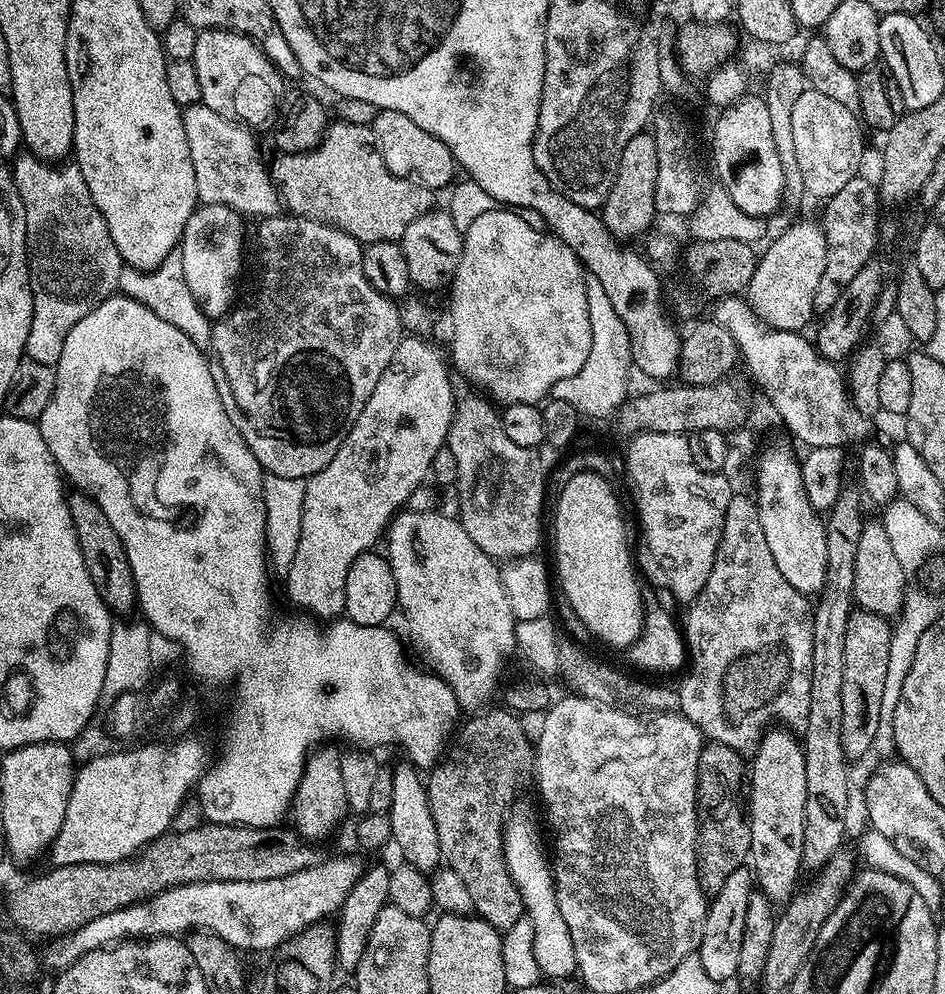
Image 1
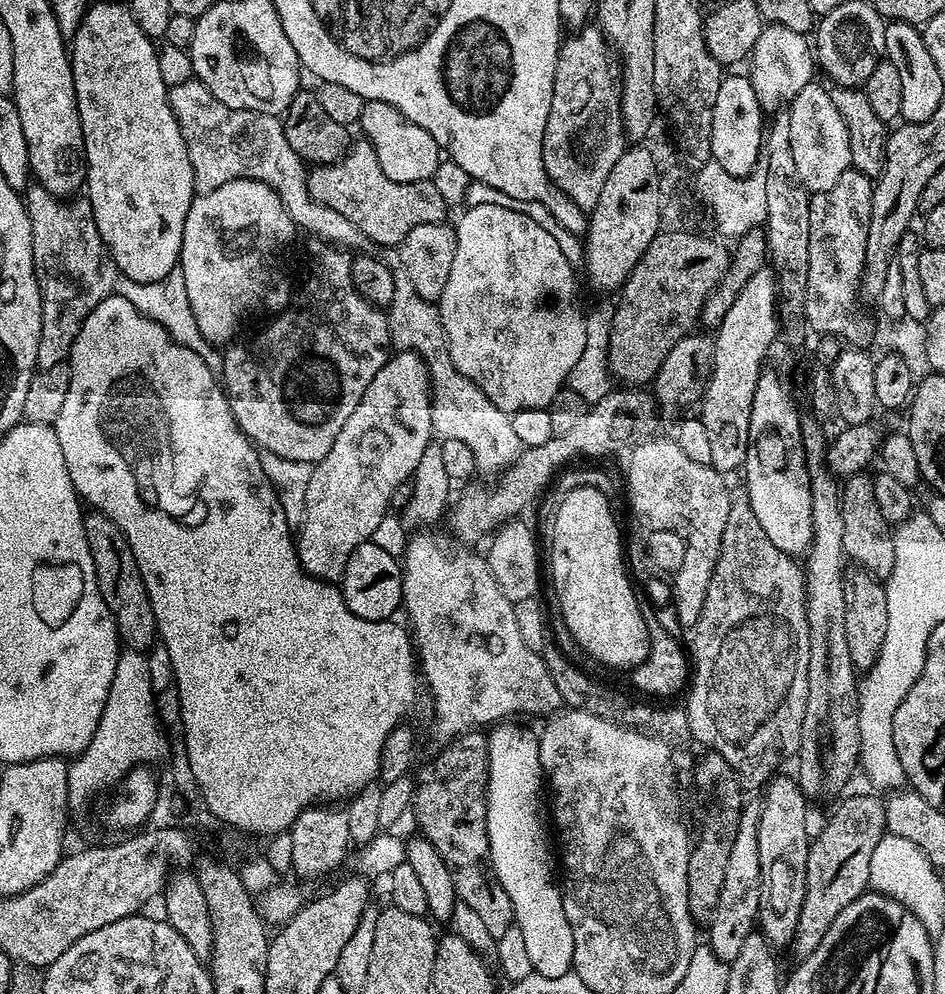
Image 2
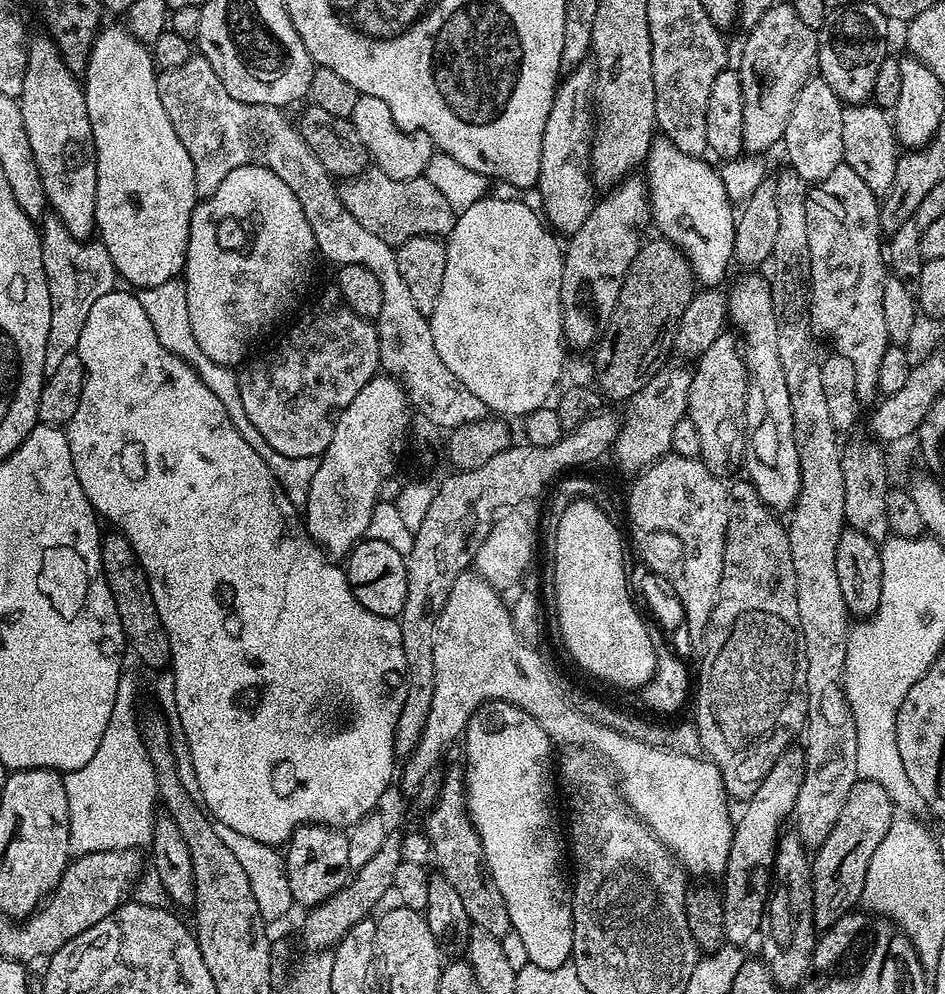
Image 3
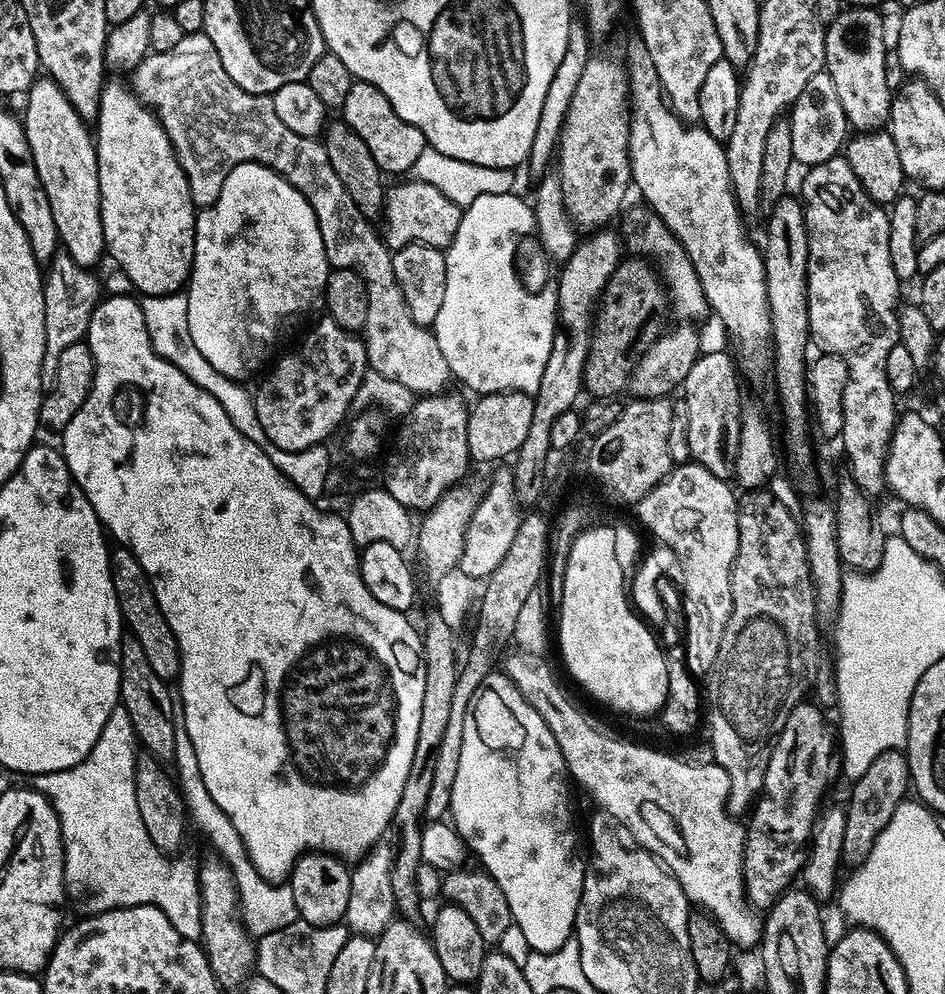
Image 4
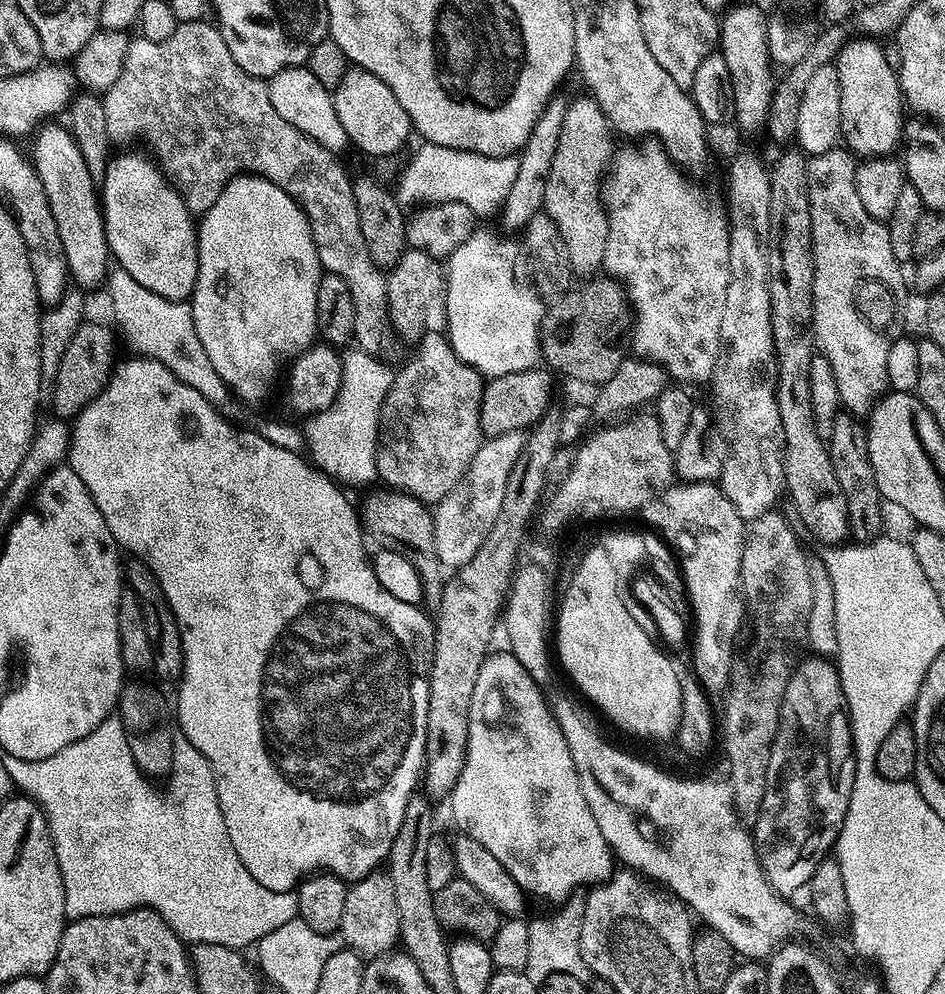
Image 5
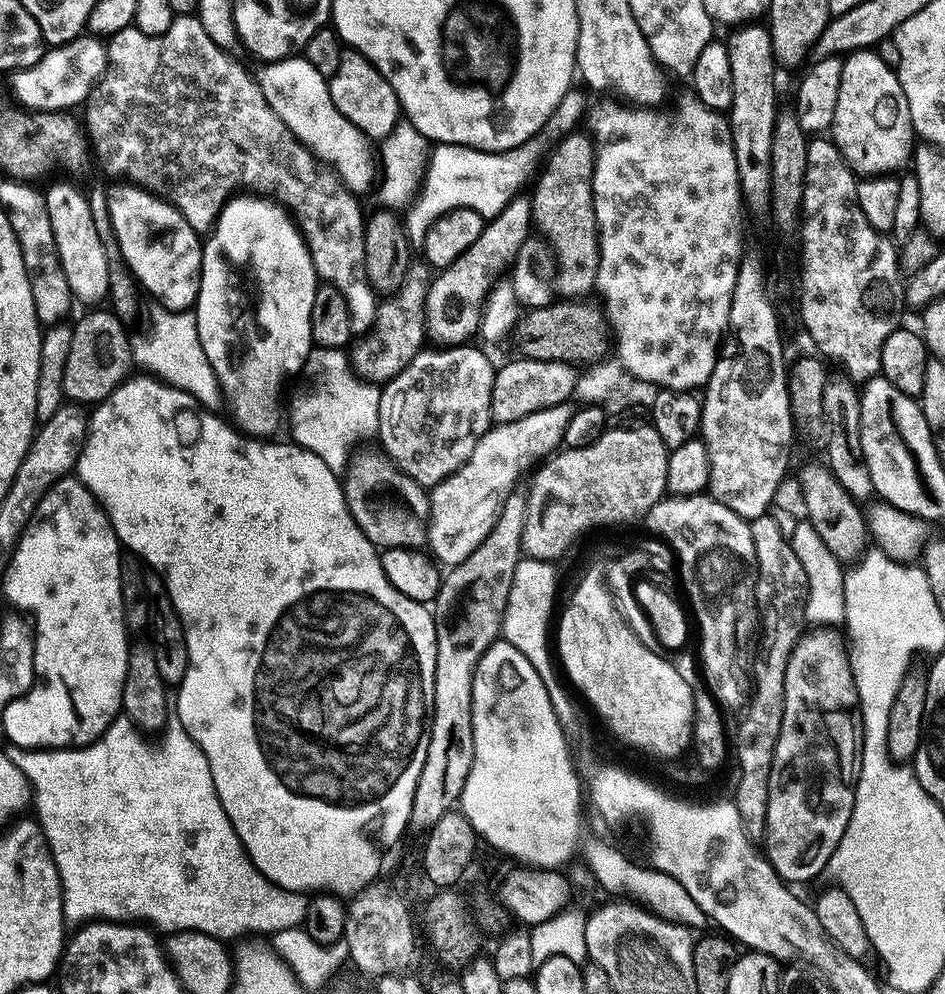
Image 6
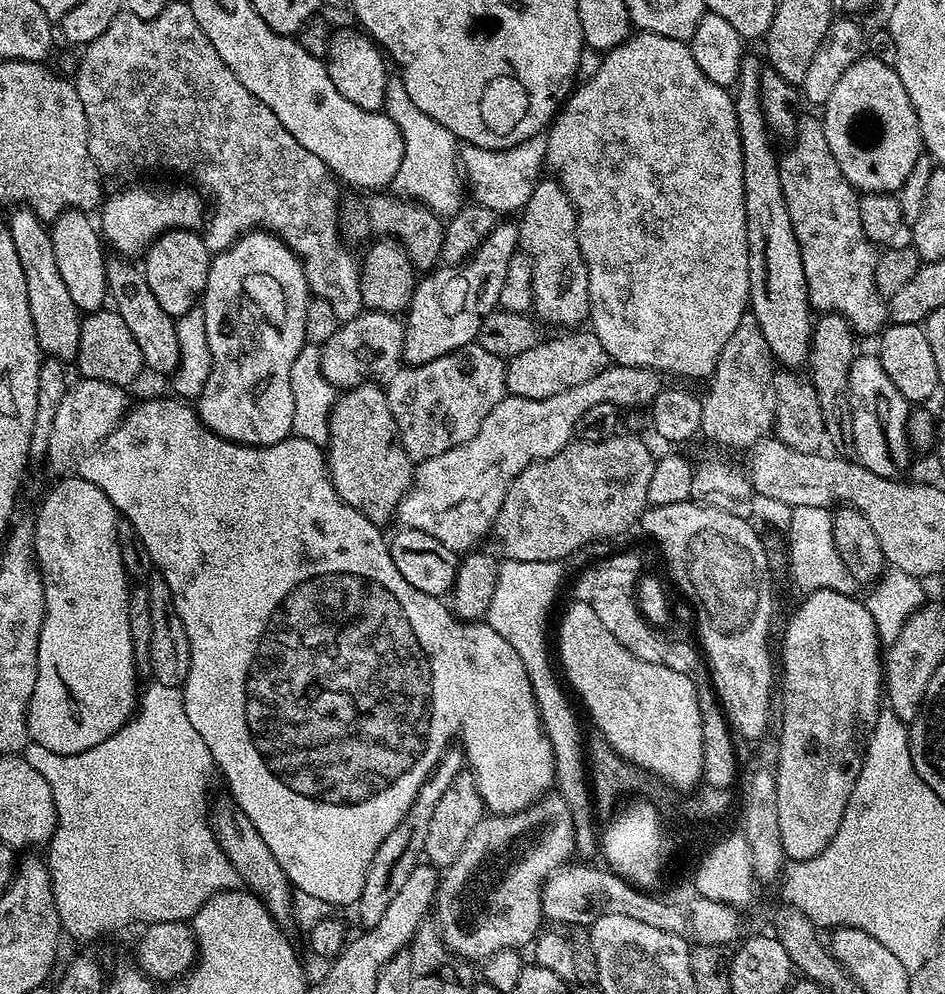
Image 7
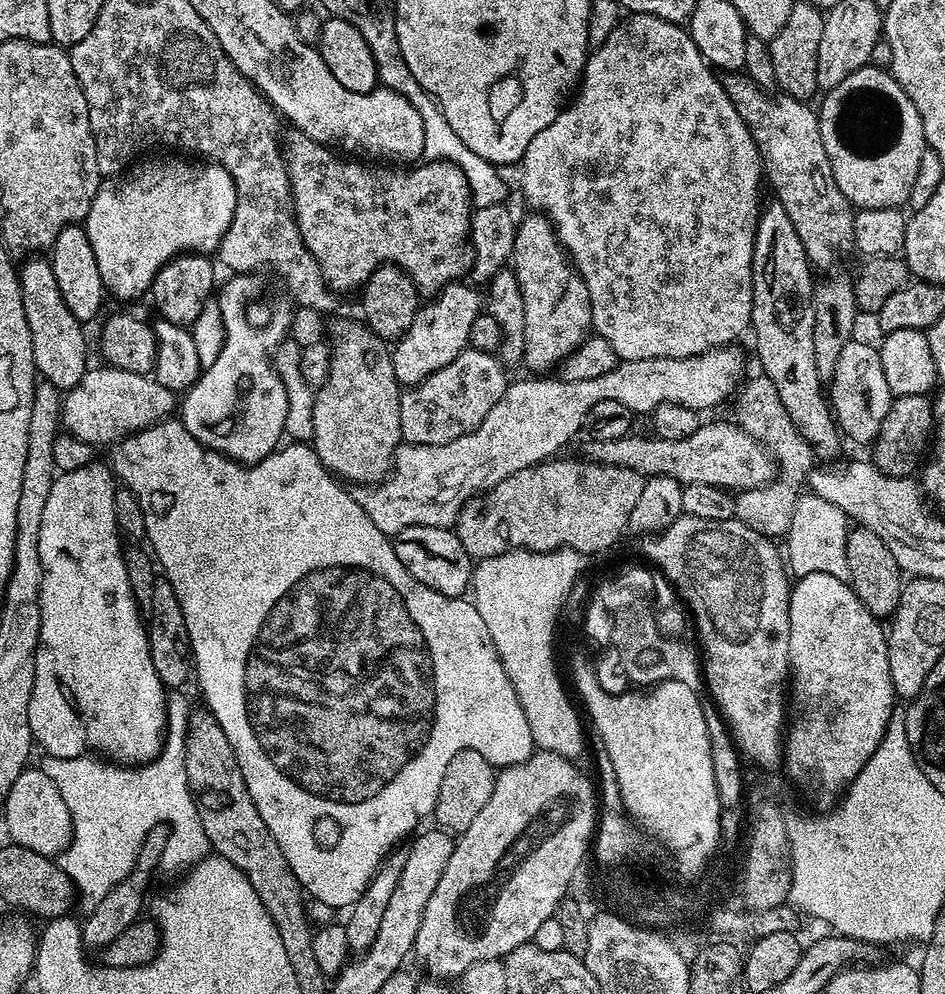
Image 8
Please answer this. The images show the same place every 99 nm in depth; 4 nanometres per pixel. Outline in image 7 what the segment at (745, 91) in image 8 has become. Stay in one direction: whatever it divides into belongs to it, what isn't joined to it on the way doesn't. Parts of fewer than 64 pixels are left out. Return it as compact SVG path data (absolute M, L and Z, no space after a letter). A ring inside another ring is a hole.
M801 119L796 139L791 141L788 153L779 157L780 181L782 194L786 198L786 210L790 214L790 222L794 226L794 234L798 242L798 250L802 254L802 270L806 274L808 302L817 313L836 312L845 316L852 325L853 332L879 333L889 319L888 305L885 297L876 295L876 258L877 245L866 238L866 230L862 230L862 218L858 218L860 196L838 170L838 162L834 162L834 154L830 154L830 146L826 142L824 125L819 119Z

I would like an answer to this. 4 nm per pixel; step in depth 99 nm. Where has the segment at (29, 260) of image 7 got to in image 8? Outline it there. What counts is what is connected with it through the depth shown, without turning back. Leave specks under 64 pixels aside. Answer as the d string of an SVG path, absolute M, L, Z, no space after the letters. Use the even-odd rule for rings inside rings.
M32 258L29 264L20 264L18 275L22 290L22 310L26 310L26 326L30 326L30 342L34 350L37 373L61 390L78 386L90 367L88 344L84 341L85 325L66 307L62 290L54 278L52 261L48 258Z

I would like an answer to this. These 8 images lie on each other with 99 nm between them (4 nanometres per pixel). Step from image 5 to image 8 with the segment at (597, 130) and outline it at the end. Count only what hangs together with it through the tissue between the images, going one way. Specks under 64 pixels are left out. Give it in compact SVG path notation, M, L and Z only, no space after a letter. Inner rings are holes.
M543 214L528 215L532 216L521 219L516 225L510 267L518 278L518 286L522 286L522 307L526 310L526 342L522 364L532 371L529 373L544 374L547 368L555 369L593 331L592 307L590 290L586 290L586 282L572 267L548 217Z

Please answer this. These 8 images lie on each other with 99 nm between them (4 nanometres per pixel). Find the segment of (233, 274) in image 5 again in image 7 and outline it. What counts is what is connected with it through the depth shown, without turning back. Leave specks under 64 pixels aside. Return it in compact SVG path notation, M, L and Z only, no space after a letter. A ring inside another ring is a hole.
M247 232L231 248L212 256L212 268L202 297L212 369L194 407L200 421L214 434L252 448L268 448L293 435L294 395L290 370L306 345L304 319L309 299L308 283L300 260L271 232Z

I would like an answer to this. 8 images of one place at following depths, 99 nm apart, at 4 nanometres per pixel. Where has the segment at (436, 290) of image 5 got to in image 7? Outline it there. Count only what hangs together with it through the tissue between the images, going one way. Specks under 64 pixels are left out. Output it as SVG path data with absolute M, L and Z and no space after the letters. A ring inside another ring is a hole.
M361 311L350 322L340 325L340 329L319 345L321 372L327 382L336 390L356 388L357 385L375 381L376 376L387 377L401 363L404 354L405 321L390 312Z

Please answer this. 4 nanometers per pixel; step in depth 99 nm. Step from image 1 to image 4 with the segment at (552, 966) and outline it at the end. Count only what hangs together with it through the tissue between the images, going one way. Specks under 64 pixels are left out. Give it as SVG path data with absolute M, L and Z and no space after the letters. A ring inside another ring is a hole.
M493 670L478 686L476 695L470 701L465 718L464 741L468 744L468 780L472 780L472 838L466 842L467 847L481 860L483 871L498 882L502 894L506 894L506 902L510 906L512 922L526 934L526 942L533 952L557 952L567 940L573 939L576 926L576 915L582 898L582 882L584 881L584 865L586 863L582 852L576 849L576 832L572 829L572 800L568 797L570 777L568 767L564 764L562 750L558 742L554 742L554 734L550 734L550 726L530 706L530 702L518 690L518 686L503 671Z

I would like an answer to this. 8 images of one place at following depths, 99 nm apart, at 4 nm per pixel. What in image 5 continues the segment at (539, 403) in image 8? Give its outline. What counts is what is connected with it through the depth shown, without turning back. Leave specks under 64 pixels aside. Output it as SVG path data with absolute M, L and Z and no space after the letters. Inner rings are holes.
M507 432L502 436L485 439L458 486L435 505L432 517L434 542L438 558L444 563L445 569L455 570L470 562L486 536L490 534L498 512L502 510L506 478L510 478L510 470L514 470L514 462L518 462L518 454L522 454L525 443L524 432Z

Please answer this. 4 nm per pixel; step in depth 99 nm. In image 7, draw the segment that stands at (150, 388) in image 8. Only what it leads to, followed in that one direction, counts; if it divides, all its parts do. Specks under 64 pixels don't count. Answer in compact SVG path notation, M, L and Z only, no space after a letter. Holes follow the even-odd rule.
M77 379L69 387L67 394L58 405L58 414L54 418L54 426L50 429L50 446L46 457L46 465L56 474L68 474L73 471L74 461L84 453L92 451L101 444L110 433L120 425L130 401L123 387L108 381Z

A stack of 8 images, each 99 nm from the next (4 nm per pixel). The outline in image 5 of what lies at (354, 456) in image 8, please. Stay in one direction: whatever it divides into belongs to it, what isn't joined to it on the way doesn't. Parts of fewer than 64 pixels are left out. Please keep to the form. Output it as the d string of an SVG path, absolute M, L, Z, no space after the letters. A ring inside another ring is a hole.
M383 491L374 493L365 502L364 512L362 508L363 527L367 531L369 528L378 539L384 540L380 542L387 542L389 545L395 546L401 554L410 558L414 570L418 570L418 574L422 578L423 603L429 609L436 610L444 593L446 569L444 563L438 558L438 550L434 542L433 513L430 511L429 505L415 500L412 496L407 496L405 492Z

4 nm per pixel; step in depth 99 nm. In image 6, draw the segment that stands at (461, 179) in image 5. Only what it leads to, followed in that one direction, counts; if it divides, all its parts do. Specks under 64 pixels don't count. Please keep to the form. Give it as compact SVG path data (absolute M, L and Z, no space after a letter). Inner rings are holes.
M569 88L539 131L510 150L488 152L467 144L435 145L416 201L408 206L403 217L409 247L414 250L423 249L425 235L432 223L450 209L472 209L485 220L497 216L513 197L524 190L526 182L529 183L535 177L551 146L571 135L577 129L575 126L579 120L581 123L590 99L588 100L585 89L582 91L578 88Z

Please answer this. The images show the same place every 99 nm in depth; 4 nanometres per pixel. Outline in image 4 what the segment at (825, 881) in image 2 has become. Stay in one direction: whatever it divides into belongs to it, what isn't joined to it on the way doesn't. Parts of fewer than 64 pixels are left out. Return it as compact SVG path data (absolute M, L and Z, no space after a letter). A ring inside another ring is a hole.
M893 750L878 754L874 762L870 762L870 770L862 774L860 780L851 785L852 797L846 803L846 826L842 838L842 860L845 865L855 866L863 862L866 854L870 854L872 844L878 834L890 822L894 810L910 792L908 775L908 758L903 751Z

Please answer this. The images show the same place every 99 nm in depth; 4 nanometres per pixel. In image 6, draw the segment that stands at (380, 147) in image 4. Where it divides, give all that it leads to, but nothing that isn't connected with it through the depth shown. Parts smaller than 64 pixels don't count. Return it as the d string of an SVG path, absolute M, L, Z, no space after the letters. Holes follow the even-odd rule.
M345 51L337 72L327 77L327 81L334 106L338 106L338 110L342 110L342 114L350 118L373 141L383 142L401 119L400 99L394 94L394 86L386 82L383 74L362 53Z

